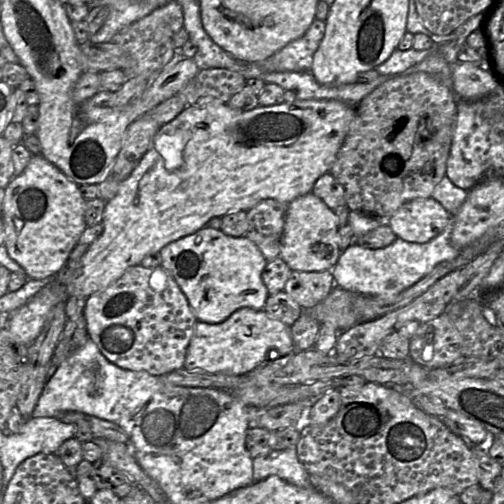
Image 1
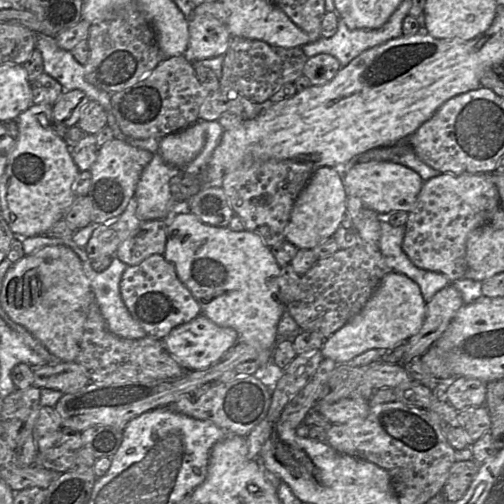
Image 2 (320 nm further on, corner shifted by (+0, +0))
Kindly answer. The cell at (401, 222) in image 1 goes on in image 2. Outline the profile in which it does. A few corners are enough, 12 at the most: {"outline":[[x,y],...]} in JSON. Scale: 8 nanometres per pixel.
{"outline":[[355,164],[348,195],[383,217],[411,212],[424,183],[402,164]]}

